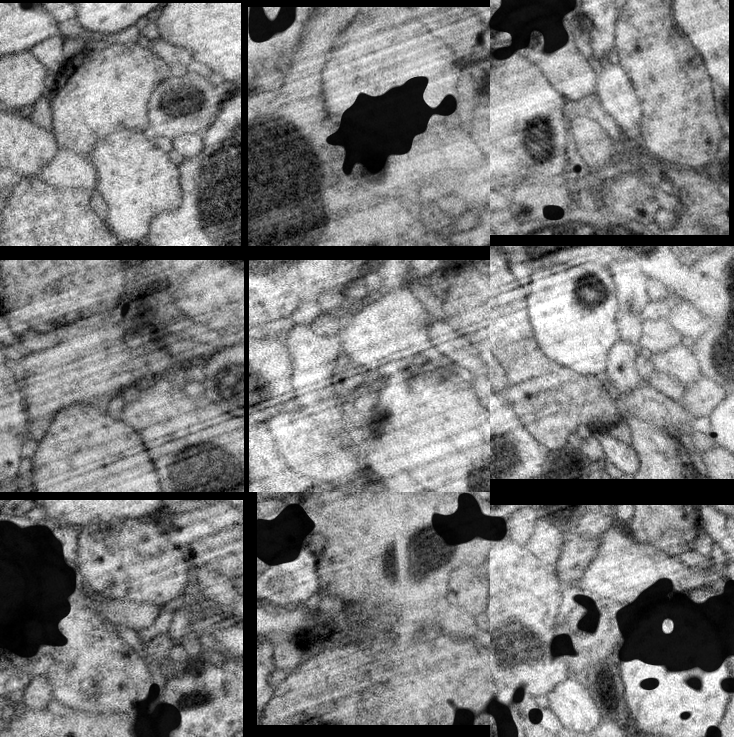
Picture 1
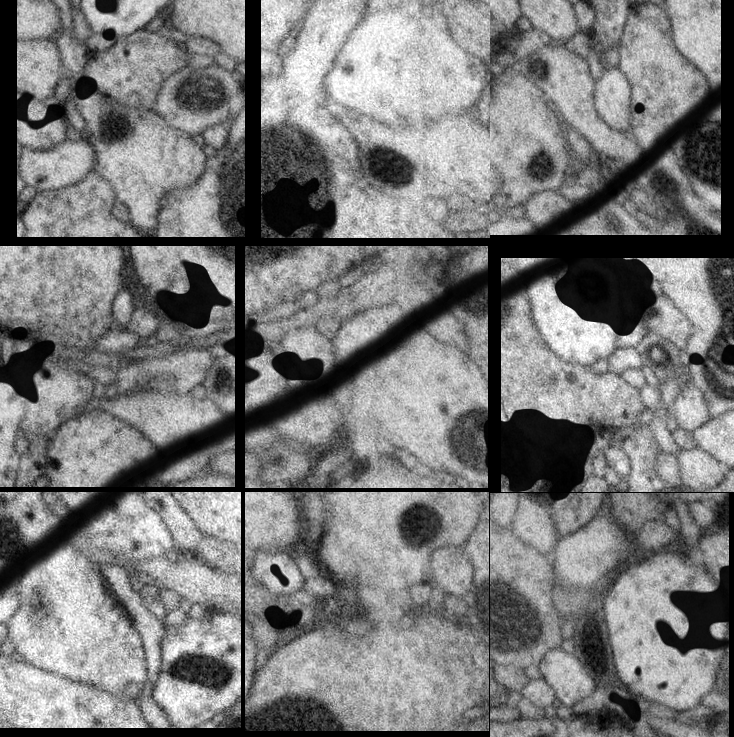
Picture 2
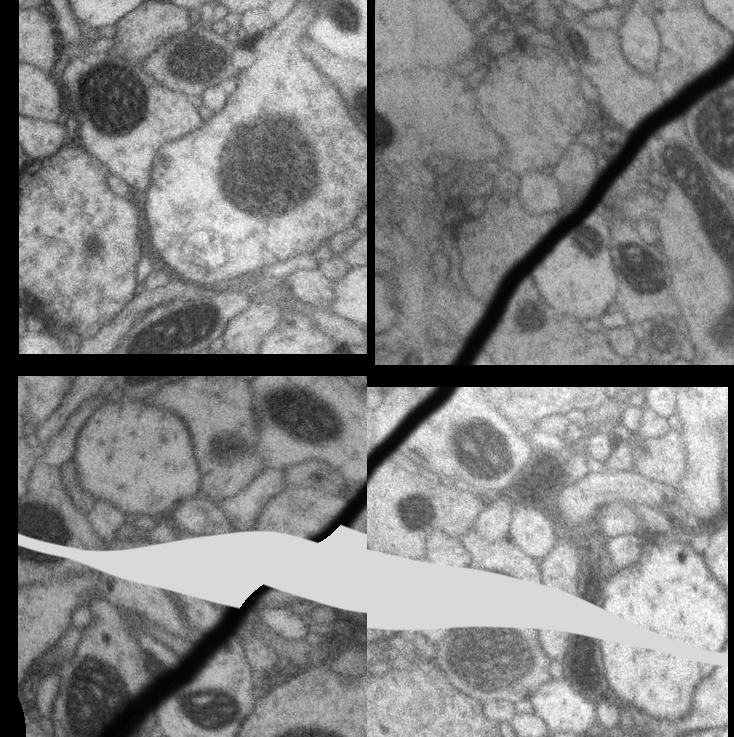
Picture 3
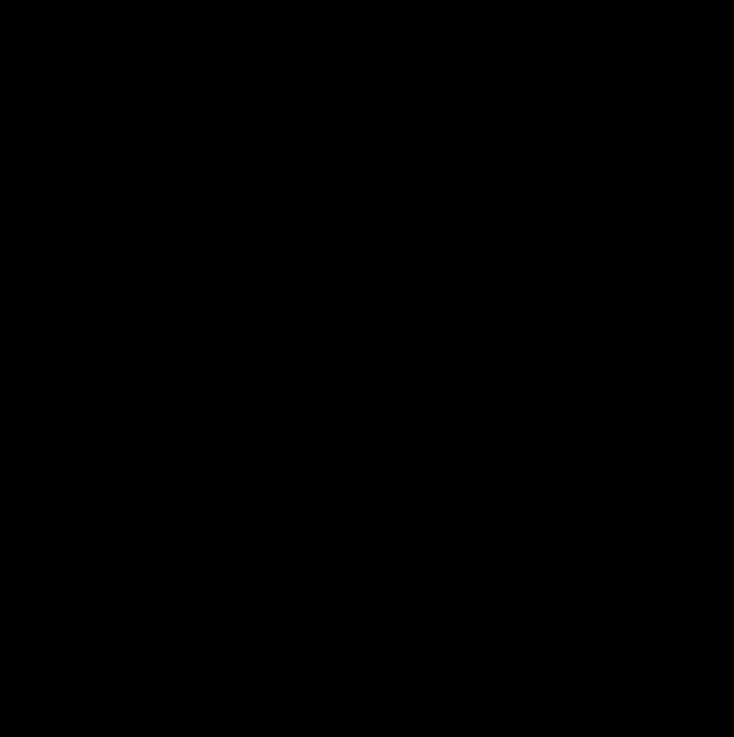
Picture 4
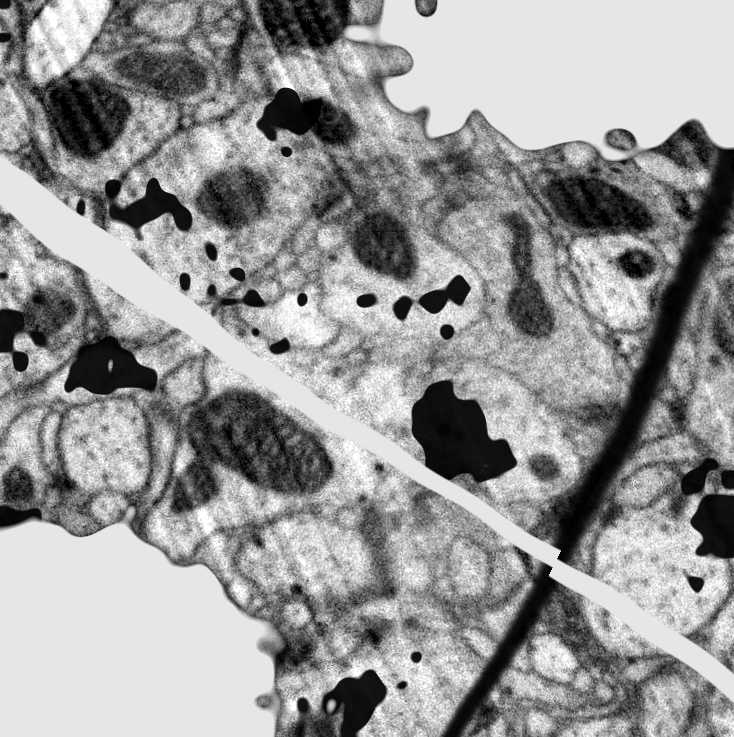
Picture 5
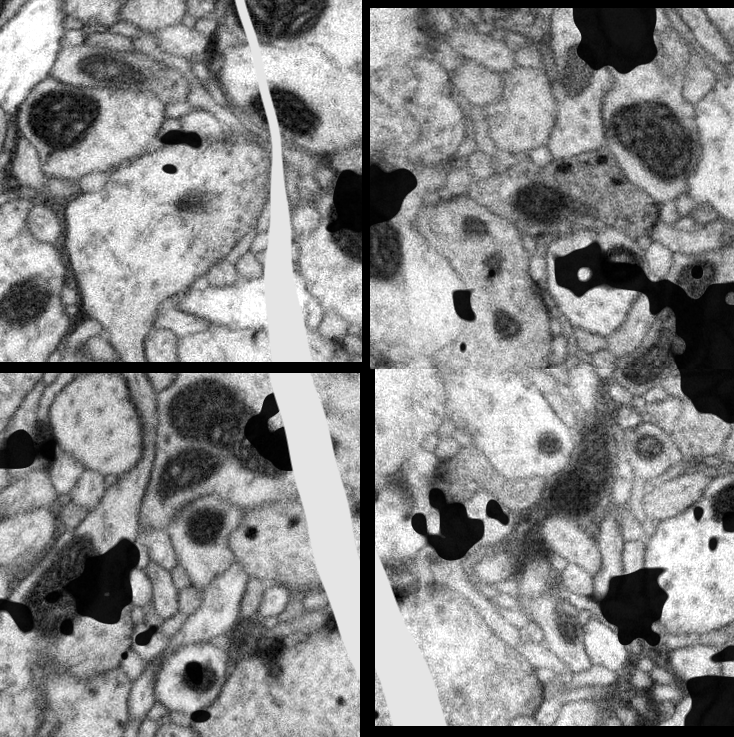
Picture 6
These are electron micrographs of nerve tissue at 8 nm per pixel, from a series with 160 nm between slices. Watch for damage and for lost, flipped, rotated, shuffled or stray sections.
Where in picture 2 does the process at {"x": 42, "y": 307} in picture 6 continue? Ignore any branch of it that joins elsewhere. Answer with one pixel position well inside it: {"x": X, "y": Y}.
{"x": 52, "y": 277}

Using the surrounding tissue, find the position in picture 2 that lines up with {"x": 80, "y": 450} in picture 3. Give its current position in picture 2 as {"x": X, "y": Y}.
{"x": 58, "y": 458}

